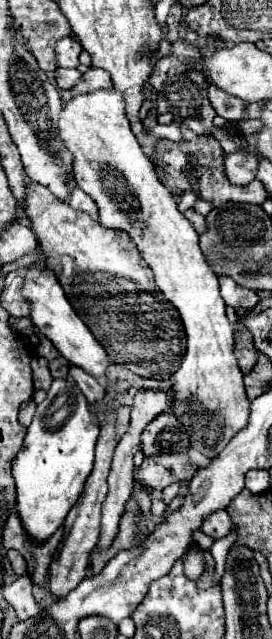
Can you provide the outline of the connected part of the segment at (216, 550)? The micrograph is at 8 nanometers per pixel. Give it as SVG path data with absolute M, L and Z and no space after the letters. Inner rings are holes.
M232 527L232 531L230 531L227 536L222 539L216 540L210 548L210 553L215 561L215 583L218 583L221 580L222 575L224 574L227 554L230 547L236 541L236 538L236 527Z

